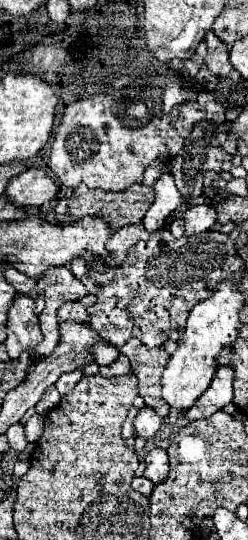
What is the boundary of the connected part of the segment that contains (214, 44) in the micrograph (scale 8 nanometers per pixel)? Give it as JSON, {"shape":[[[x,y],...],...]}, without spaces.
{"shape":[[[212,31],[206,33],[204,37],[206,45],[208,45],[208,53],[206,53],[206,67],[210,69],[212,75],[216,77],[228,77],[230,71],[232,71],[232,65],[228,61],[228,55],[230,55],[230,47],[220,41]]]}

